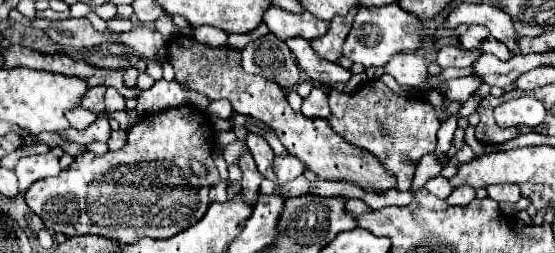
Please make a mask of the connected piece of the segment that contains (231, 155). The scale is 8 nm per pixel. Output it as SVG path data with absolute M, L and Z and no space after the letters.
M236 140L234 144L230 144L230 146L226 146L226 148L222 150L222 156L224 156L224 160L226 160L228 164L236 164L236 162L238 162L238 154L242 154L244 148L246 148L246 144L244 144L242 140Z

